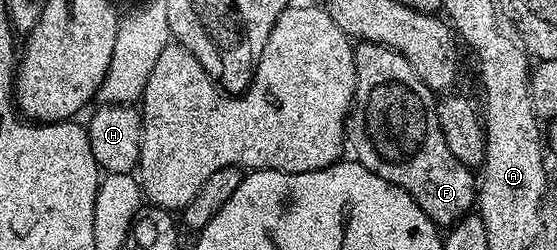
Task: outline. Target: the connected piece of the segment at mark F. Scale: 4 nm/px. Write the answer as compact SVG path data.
M357 42L353 47L353 55L355 56L355 68L357 69L357 83L355 84L355 96L353 97L353 108L349 111L348 118L345 119L345 136L347 139L348 149L353 149L352 157L363 164L363 168L367 168L371 172L375 172L375 176L383 176L383 180L387 180L391 184L395 184L399 188L403 188L403 192L407 192L415 200L415 204L419 204L419 208L423 208L423 212L427 212L427 216L439 228L448 228L453 225L459 218L464 218L466 214L474 209L477 201L478 187L475 185L475 174L470 167L459 164L459 160L455 160L455 156L451 152L451 148L447 148L447 140L443 140L443 132L439 128L439 116L437 115L437 98L434 91L427 88L427 84L423 84L423 80L419 80L419 76L415 76L415 68L411 68L411 64L403 56L399 56L399 52L395 52L386 46L380 46L374 42Z

